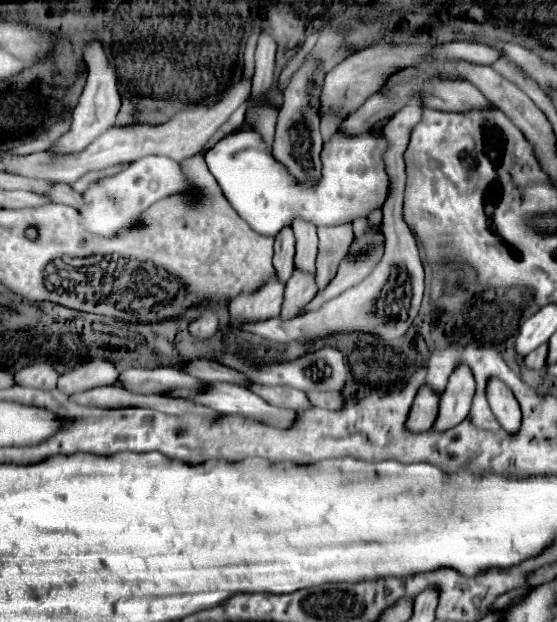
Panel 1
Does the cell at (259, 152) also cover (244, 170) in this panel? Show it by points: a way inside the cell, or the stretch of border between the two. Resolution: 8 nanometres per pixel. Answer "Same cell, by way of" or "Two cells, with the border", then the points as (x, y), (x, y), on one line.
Same cell, by way of (262, 170)

